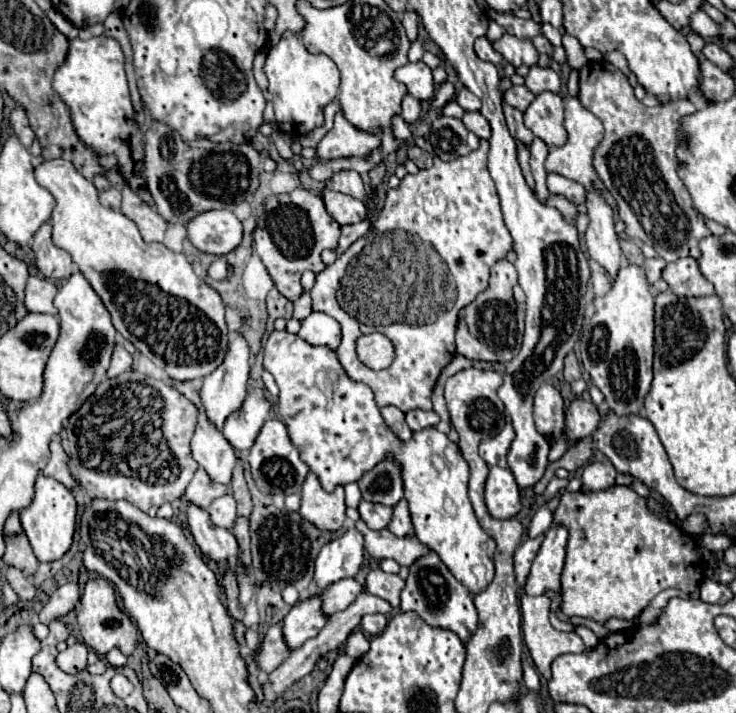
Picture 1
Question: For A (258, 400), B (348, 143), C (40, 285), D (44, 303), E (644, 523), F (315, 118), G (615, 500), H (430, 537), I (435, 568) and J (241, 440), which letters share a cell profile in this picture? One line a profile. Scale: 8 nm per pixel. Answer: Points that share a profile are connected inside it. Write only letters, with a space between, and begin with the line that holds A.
A J
B
C D
E G
F
H
I

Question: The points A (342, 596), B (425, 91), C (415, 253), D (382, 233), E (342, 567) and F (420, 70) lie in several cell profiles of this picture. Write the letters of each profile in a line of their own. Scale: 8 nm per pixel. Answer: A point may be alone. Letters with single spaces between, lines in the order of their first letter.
A
B F
C D
E

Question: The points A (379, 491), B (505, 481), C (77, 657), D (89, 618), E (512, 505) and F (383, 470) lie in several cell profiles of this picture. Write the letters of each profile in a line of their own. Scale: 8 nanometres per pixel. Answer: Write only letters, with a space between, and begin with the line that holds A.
A F
B E
C
D

